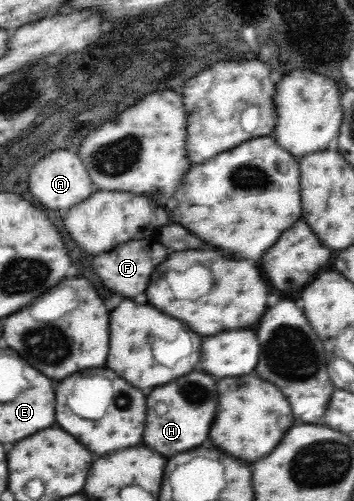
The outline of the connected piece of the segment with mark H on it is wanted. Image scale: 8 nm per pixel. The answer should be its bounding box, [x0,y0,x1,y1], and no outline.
[144,372,218,456]

